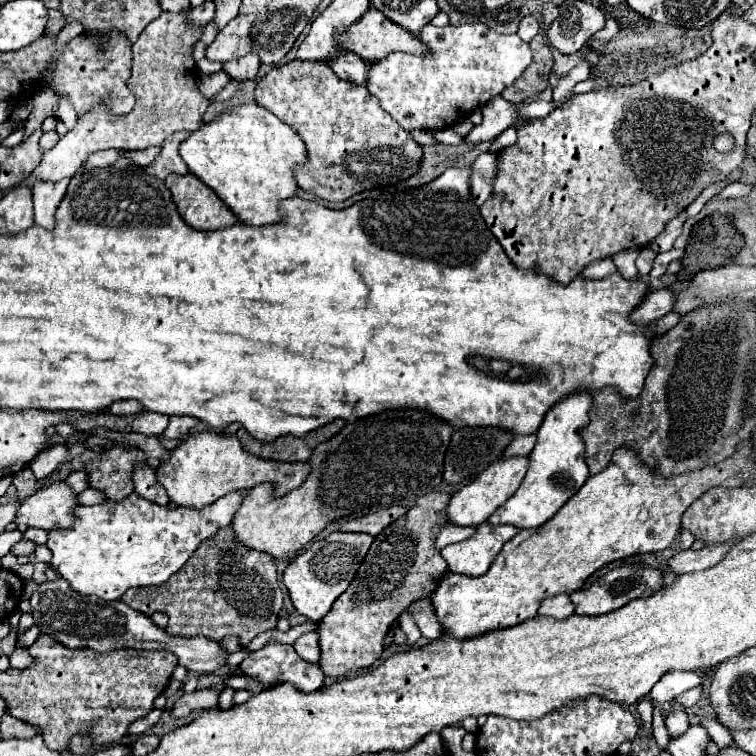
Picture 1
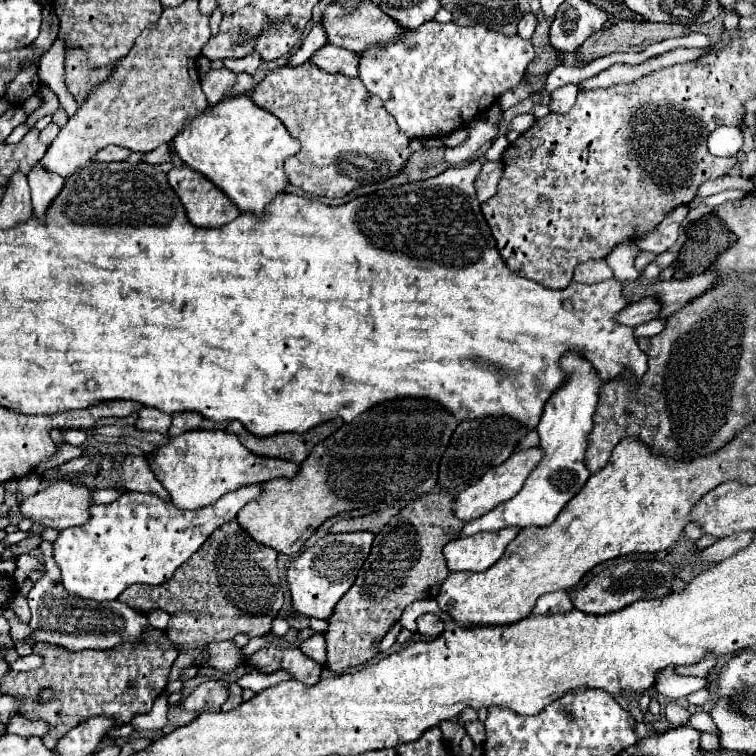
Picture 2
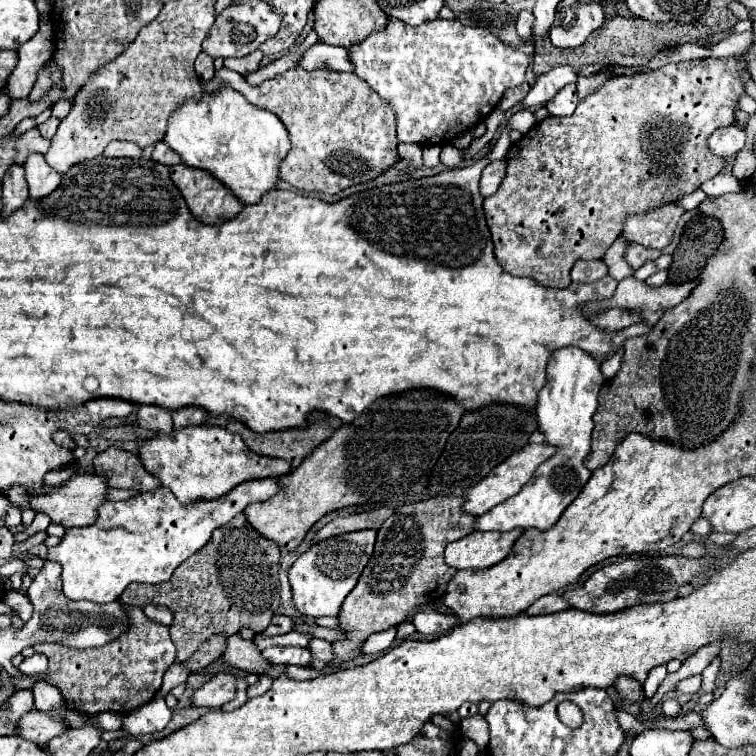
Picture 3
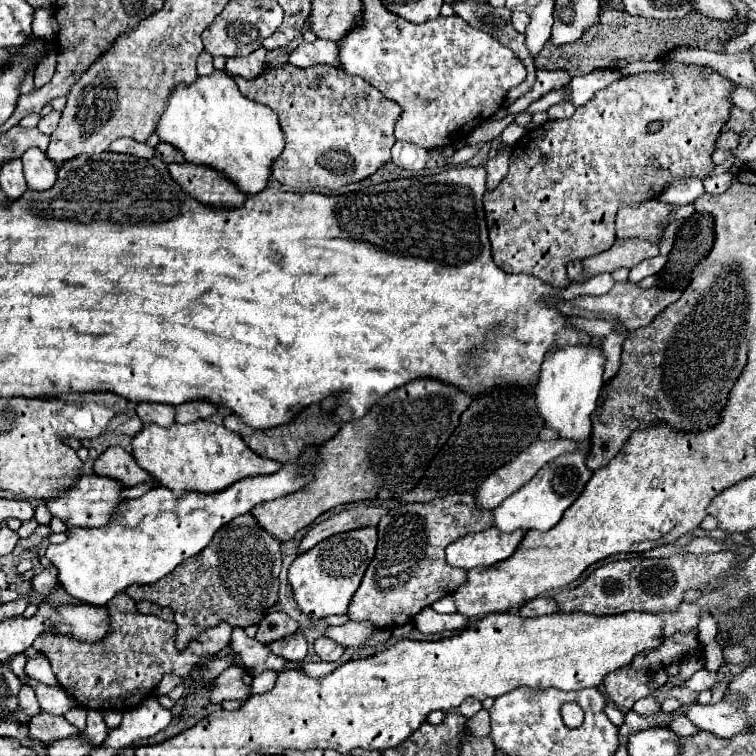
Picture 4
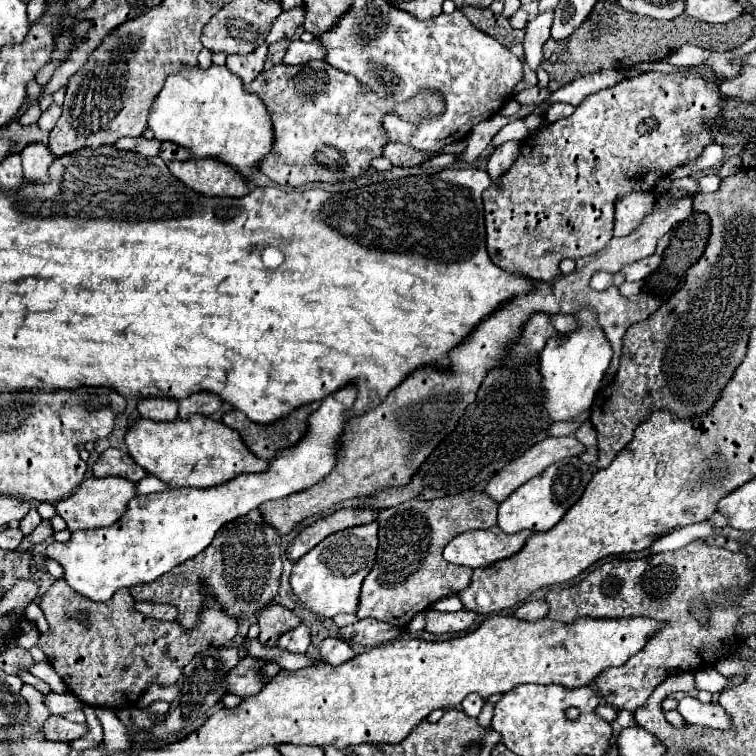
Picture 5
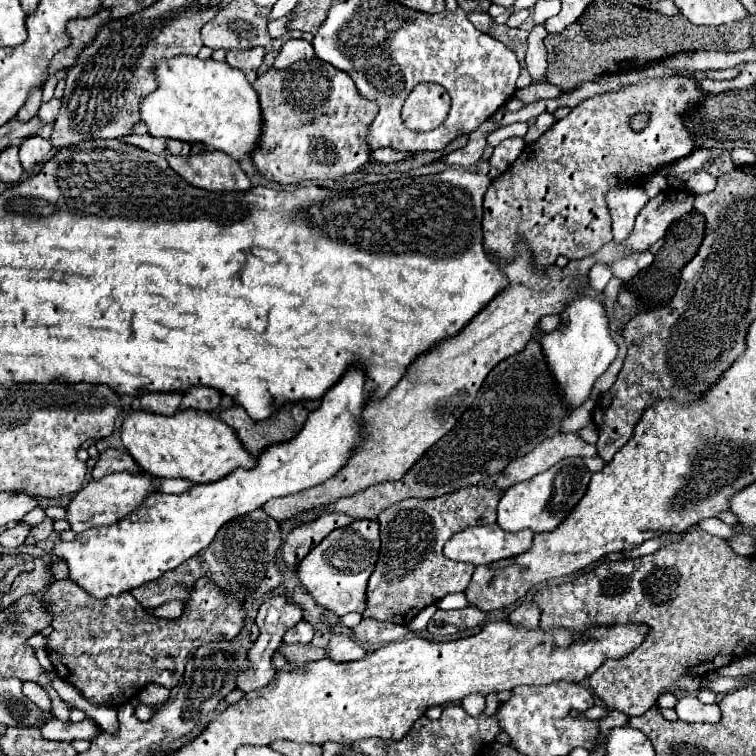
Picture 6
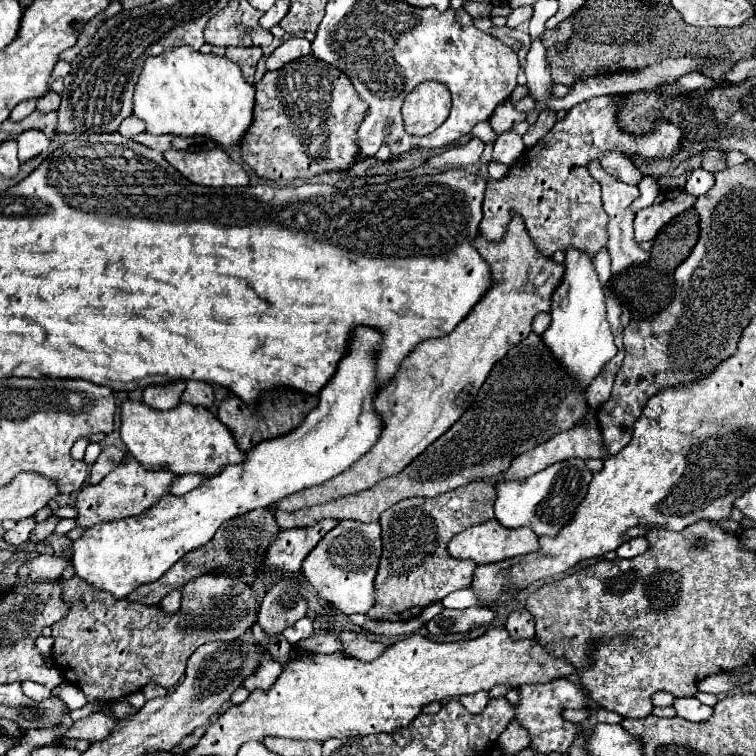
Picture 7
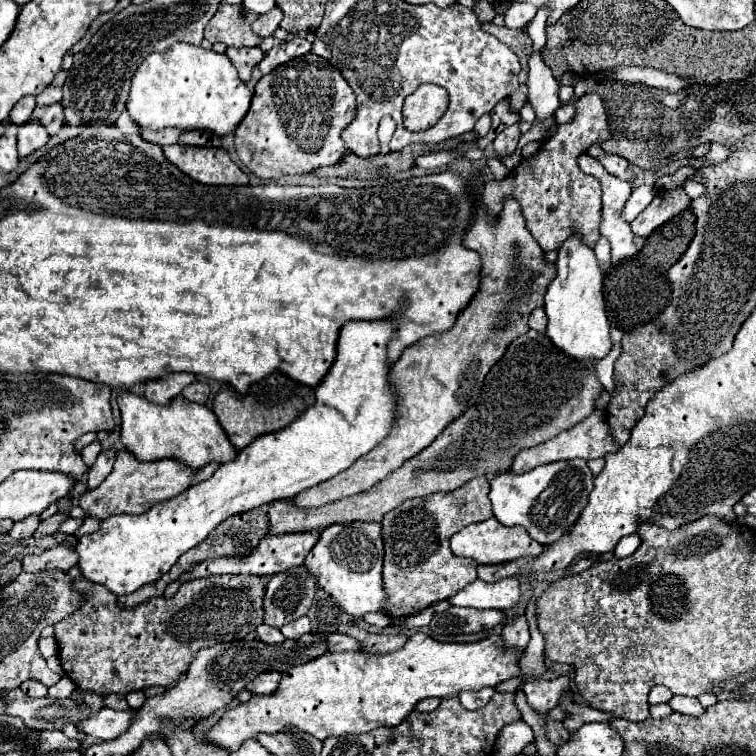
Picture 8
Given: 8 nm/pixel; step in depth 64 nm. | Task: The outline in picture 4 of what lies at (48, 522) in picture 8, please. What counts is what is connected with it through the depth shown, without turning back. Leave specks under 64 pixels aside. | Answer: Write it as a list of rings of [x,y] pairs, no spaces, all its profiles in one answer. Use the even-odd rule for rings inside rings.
[[[38,526],[28,538],[24,538],[24,540],[18,540],[18,544],[16,544],[16,552],[18,552],[18,546],[20,546],[20,550],[28,550],[28,548],[34,548],[34,546],[38,546],[44,538],[48,538],[50,536],[50,526]]]

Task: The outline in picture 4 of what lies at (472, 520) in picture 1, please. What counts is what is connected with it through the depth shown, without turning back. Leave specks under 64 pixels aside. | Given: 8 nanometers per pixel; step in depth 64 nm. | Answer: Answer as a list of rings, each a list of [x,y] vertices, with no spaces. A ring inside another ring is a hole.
[[[572,440],[532,442],[524,452],[520,452],[520,456],[514,456],[514,460],[510,460],[508,464],[504,464],[504,468],[498,468],[496,472],[492,472],[492,476],[488,476],[488,480],[484,480],[484,484],[480,484],[480,488],[476,492],[476,506],[482,508],[482,510],[496,508],[500,502],[504,502],[516,490],[520,490],[544,464],[552,462],[554,458],[558,458],[558,456],[562,456],[566,452],[574,452],[574,448],[576,448],[576,444]]]

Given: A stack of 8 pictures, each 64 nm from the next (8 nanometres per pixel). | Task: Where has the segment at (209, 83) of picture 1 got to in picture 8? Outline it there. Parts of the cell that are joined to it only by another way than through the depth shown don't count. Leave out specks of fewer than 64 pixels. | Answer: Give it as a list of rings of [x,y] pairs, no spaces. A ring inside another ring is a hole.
[[[310,52],[260,78],[254,90],[252,106],[234,134],[236,152],[244,166],[264,180],[276,180],[288,174],[310,174],[320,166],[334,166],[342,160],[348,152],[348,146],[344,146],[342,140],[342,130],[350,124],[350,120],[354,120],[354,116],[356,96],[348,82],[328,60]],[[422,84],[406,98],[404,114],[412,114],[412,126],[416,130],[428,130],[444,116],[448,108],[448,92],[434,84]]]

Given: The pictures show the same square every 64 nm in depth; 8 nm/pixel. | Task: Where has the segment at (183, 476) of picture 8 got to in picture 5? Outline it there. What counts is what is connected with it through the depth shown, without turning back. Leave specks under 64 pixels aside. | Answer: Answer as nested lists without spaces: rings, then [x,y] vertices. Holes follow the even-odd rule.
[[[86,478],[84,484],[80,484],[80,488],[76,488],[76,492],[60,502],[54,504],[56,512],[60,518],[64,518],[64,522],[68,524],[68,530],[86,530],[86,528],[102,528],[102,526],[112,526],[126,510],[128,500],[132,500],[136,496],[134,492],[136,484],[128,482],[124,478]]]

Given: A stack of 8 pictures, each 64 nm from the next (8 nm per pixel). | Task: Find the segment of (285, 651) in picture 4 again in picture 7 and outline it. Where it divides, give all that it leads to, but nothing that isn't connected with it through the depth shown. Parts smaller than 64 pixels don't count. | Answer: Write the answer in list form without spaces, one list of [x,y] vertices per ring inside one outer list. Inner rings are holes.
[[[302,618],[302,620],[298,620],[294,626],[286,628],[282,636],[284,636],[290,644],[296,644],[296,642],[300,642],[300,640],[304,640],[304,638],[310,638],[312,632],[314,632],[312,622],[310,622],[308,618]]]

